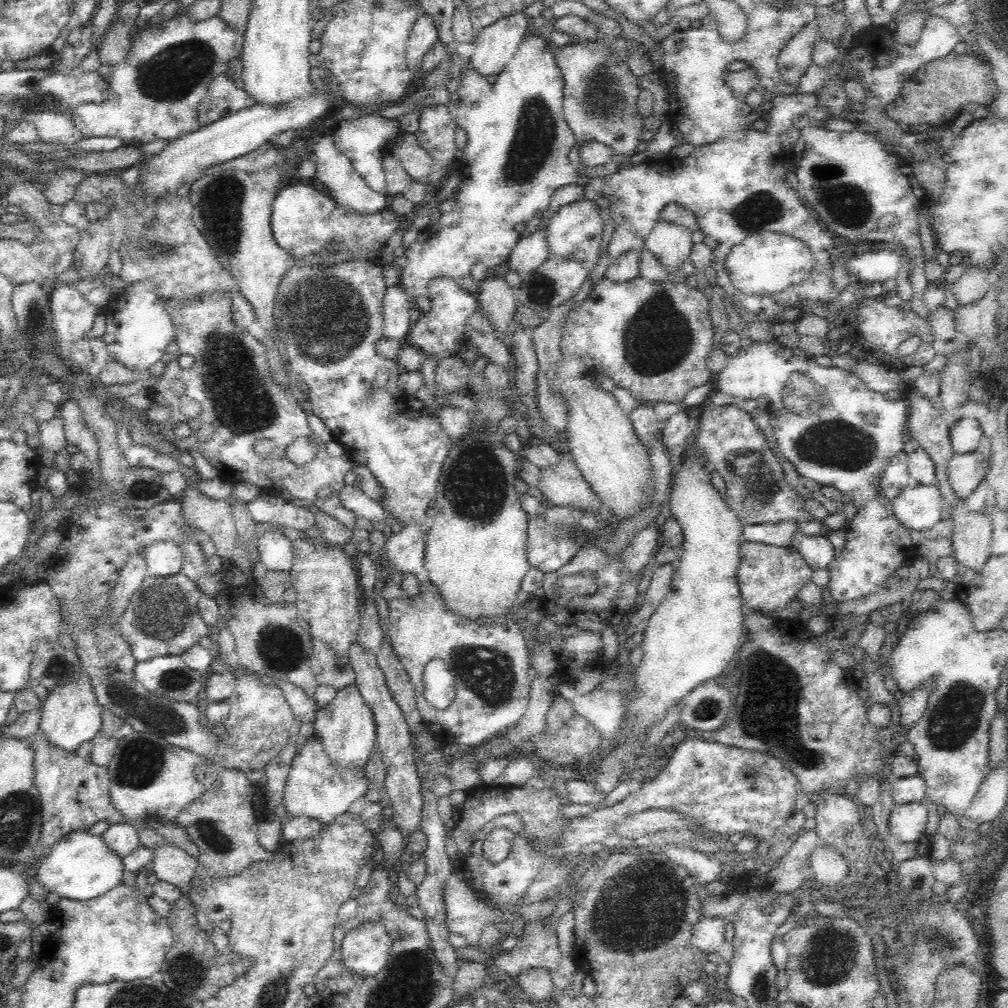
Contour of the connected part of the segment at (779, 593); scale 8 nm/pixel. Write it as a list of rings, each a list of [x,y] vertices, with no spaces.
[[[743,540],[737,572],[743,604],[761,614],[770,614],[796,600],[800,588],[811,580],[813,571],[792,547]]]

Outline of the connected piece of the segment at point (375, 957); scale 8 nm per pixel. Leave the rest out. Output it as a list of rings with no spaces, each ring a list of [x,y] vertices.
[[[380,921],[361,922],[346,931],[341,944],[344,967],[361,977],[374,977],[389,963],[392,937]]]

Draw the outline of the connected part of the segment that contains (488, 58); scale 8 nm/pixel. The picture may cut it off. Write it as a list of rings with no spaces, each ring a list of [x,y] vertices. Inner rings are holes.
[[[522,11],[504,16],[480,30],[473,40],[474,51],[469,63],[483,80],[491,80],[503,72],[531,25],[531,18]]]

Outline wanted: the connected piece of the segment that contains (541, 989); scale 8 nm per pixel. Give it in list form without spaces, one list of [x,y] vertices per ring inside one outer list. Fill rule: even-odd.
[[[542,967],[527,968],[520,972],[516,980],[517,989],[527,997],[529,1001],[536,1004],[540,1000],[554,995],[555,988],[551,974]]]

